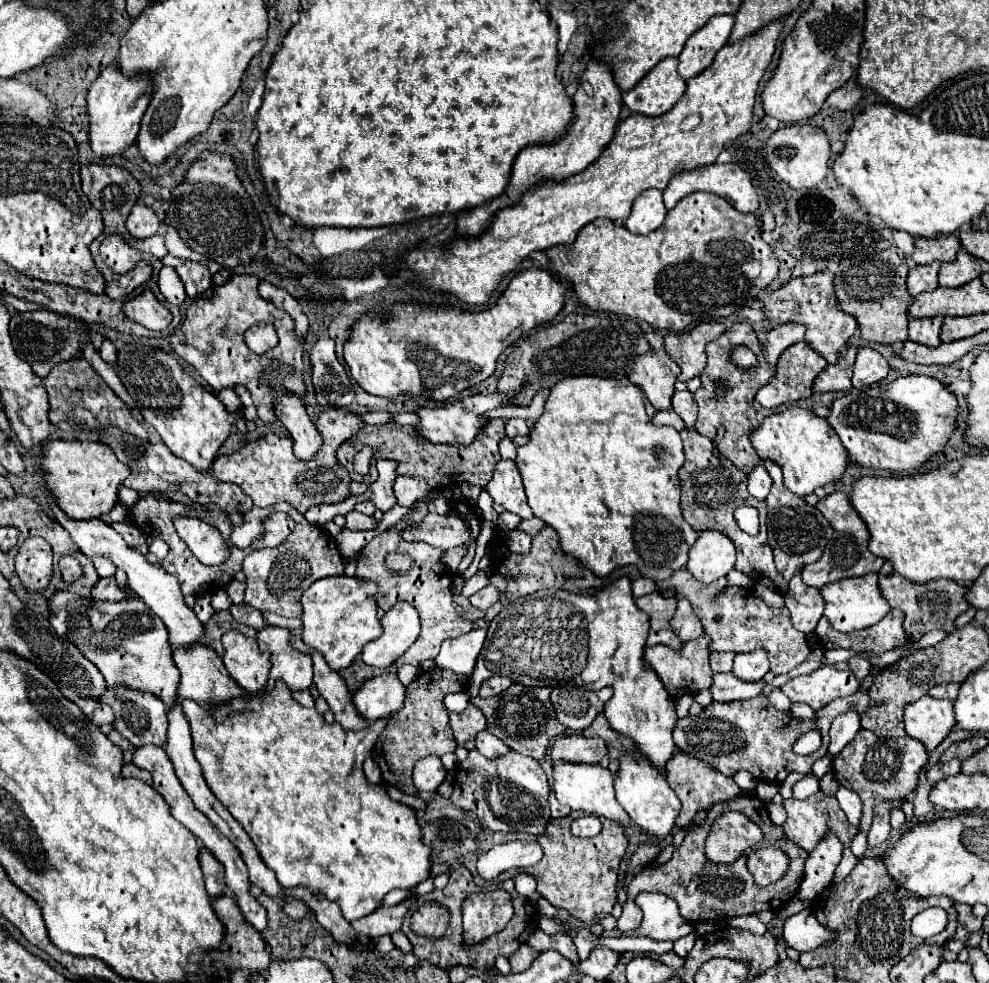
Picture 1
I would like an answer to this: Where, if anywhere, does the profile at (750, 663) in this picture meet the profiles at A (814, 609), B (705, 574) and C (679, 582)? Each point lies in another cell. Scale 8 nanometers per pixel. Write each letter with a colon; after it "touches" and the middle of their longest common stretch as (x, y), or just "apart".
A: apart
B: apart
C: touches (758, 649)

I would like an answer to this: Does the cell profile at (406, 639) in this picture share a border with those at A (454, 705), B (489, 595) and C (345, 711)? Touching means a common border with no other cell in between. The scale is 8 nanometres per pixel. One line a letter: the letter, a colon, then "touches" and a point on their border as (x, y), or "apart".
A: apart
B: apart
C: apart

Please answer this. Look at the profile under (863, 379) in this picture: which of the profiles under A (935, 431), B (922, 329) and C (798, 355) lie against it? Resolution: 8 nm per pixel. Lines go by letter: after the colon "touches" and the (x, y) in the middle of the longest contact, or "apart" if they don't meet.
A: touches (868, 385)
B: apart
C: apart

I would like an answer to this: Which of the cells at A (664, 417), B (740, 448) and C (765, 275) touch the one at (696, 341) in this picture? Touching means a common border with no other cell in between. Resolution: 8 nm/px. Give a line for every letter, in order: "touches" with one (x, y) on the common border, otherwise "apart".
A: apart
B: touches (706, 354)
C: touches (687, 328)

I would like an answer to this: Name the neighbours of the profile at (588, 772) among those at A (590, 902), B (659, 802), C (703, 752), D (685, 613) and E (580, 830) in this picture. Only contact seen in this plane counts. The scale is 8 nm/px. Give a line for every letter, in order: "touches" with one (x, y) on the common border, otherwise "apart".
A: touches (613, 821)
B: touches (619, 802)
C: apart
D: apart
E: touches (590, 814)

